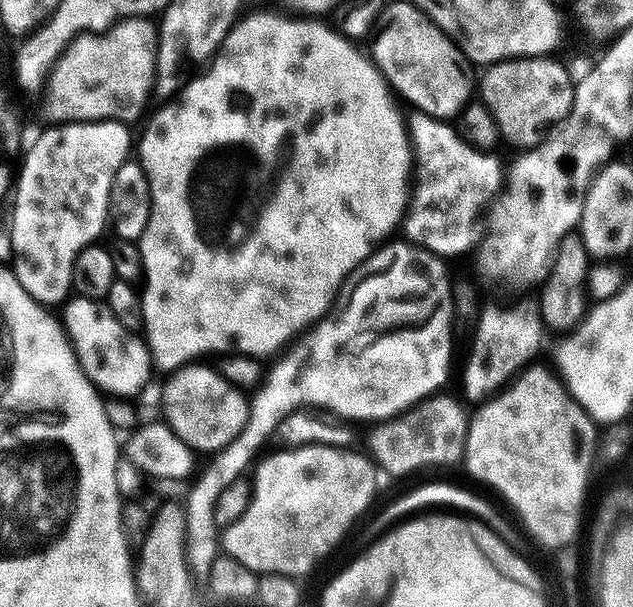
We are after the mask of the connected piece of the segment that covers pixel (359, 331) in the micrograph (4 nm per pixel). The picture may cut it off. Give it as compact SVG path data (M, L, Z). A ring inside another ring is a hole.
M395 240L387 241L385 244L377 247L370 257L365 258L365 260L347 276L346 281L342 283L341 288L338 289L338 294L334 298L334 303L330 305L324 317L318 319L313 326L309 327L285 353L275 357L273 361L271 361L275 362L272 363L271 366L268 366L260 385L253 391L252 397L249 399L250 411L248 412L248 420L244 424L244 428L234 440L223 448L223 450L217 451L217 453L207 461L211 462L203 468L202 475L200 475L200 470L197 477L193 479L193 482L195 481L194 487L191 488L190 495L187 496L186 502L184 501L184 509L186 512L186 564L189 567L190 574L193 575L195 579L209 579L212 560L216 560L220 553L220 528L216 524L216 516L214 515L216 500L220 500L220 492L224 492L224 488L228 488L228 484L232 484L232 480L243 477L243 475L251 469L252 463L259 457L258 449L260 449L269 438L272 438L272 435L278 429L280 420L284 420L284 416L288 416L297 410L321 408L325 413L331 416L337 416L339 419L349 420L351 423L366 422L365 424L368 424L373 420L393 418L395 414L399 414L404 410L409 410L415 403L422 401L424 398L429 398L431 394L439 393L439 391L445 387L442 385L445 384L446 377L450 374L450 357L454 354L454 346L456 347L456 339L454 337L454 291L452 289L452 277L450 278L449 272L446 271L447 263L439 258L437 254L432 253L431 250L423 250L421 246L416 246L414 243L405 240L399 240L399 242L394 241Z

